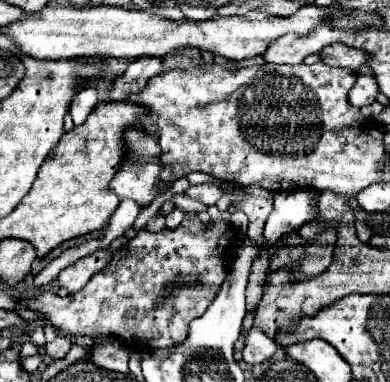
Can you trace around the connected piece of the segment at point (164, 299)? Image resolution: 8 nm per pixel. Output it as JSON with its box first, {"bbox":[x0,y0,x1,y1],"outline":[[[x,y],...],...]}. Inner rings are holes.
{"bbox":[18,213,238,351],"outline":[[[186,213],[180,227],[174,231],[140,231],[134,239],[128,241],[126,247],[118,249],[110,261],[110,265],[94,275],[90,283],[78,291],[70,293],[66,297],[54,295],[50,291],[36,291],[32,297],[18,299],[18,303],[40,311],[46,315],[46,319],[66,335],[86,335],[86,337],[116,337],[124,345],[128,345],[132,351],[140,349],[168,349],[178,343],[182,343],[188,335],[188,325],[194,317],[204,315],[208,305],[218,295],[218,289],[224,283],[226,275],[226,249],[232,249],[232,243],[236,245],[238,233],[234,229],[226,229],[226,221],[220,223],[204,223],[196,217],[196,213]],[[176,287],[170,297],[168,289]]]}

